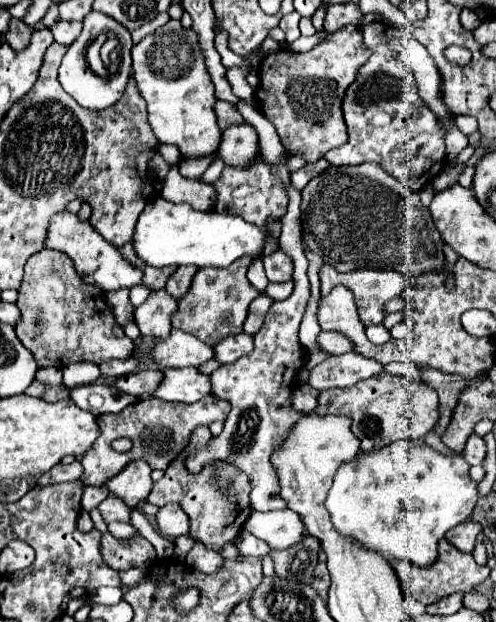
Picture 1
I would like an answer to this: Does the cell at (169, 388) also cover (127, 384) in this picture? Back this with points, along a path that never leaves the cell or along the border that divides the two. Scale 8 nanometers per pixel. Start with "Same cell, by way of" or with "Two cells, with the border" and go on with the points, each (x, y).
Two cells, with the border (138, 397), (140, 395), (144, 395), (144, 393), (152, 392), (155, 388), (157, 388), (157, 386), (161, 383), (161, 380), (163, 379), (161, 370)

